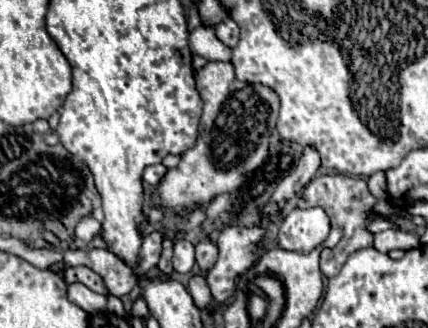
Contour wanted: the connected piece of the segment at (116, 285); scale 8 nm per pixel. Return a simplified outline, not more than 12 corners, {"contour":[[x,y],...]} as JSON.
{"contour":[[70,249],[48,269],[62,275],[72,265],[90,267],[110,295],[134,287],[134,265],[110,249]]}

